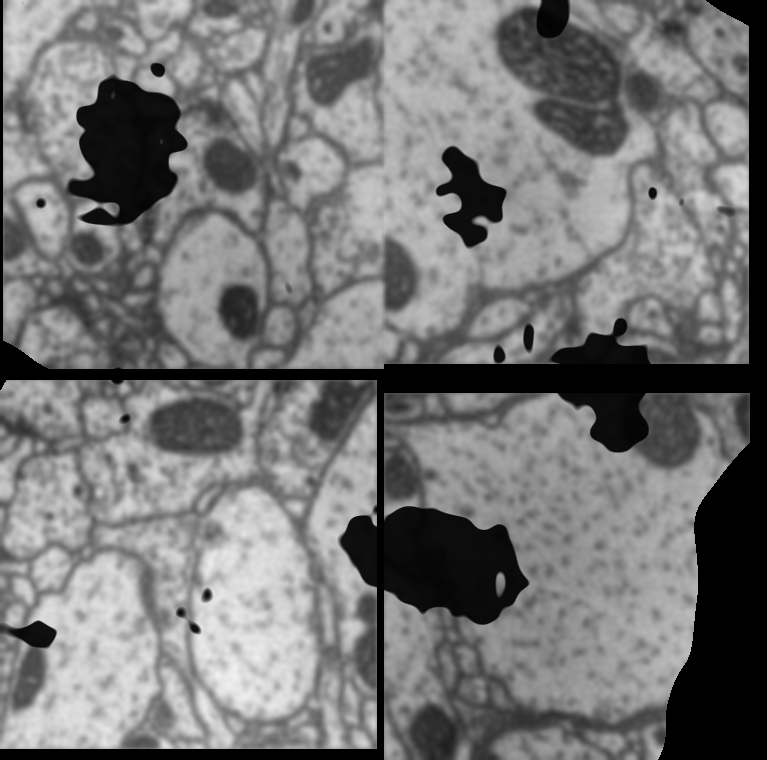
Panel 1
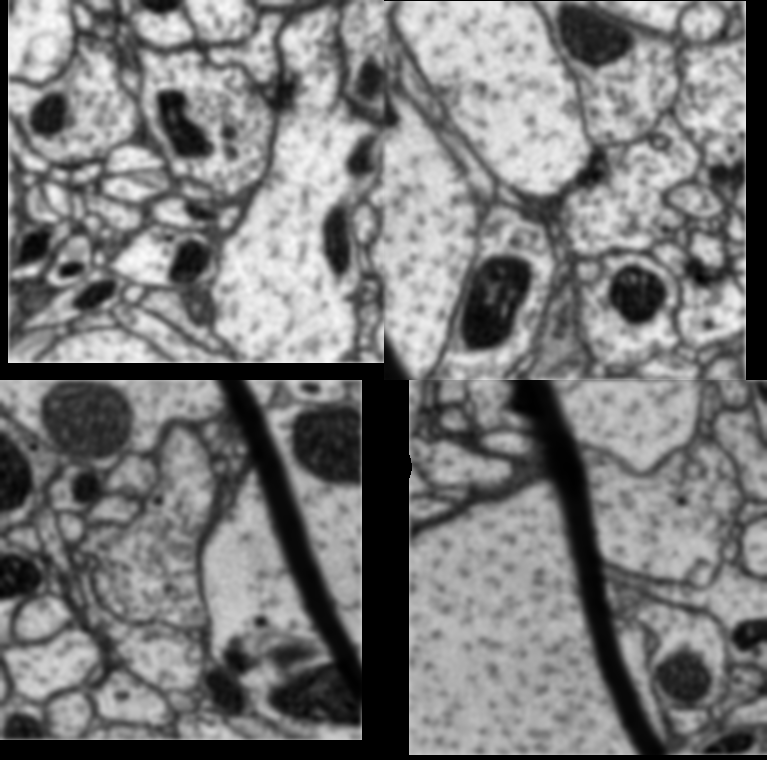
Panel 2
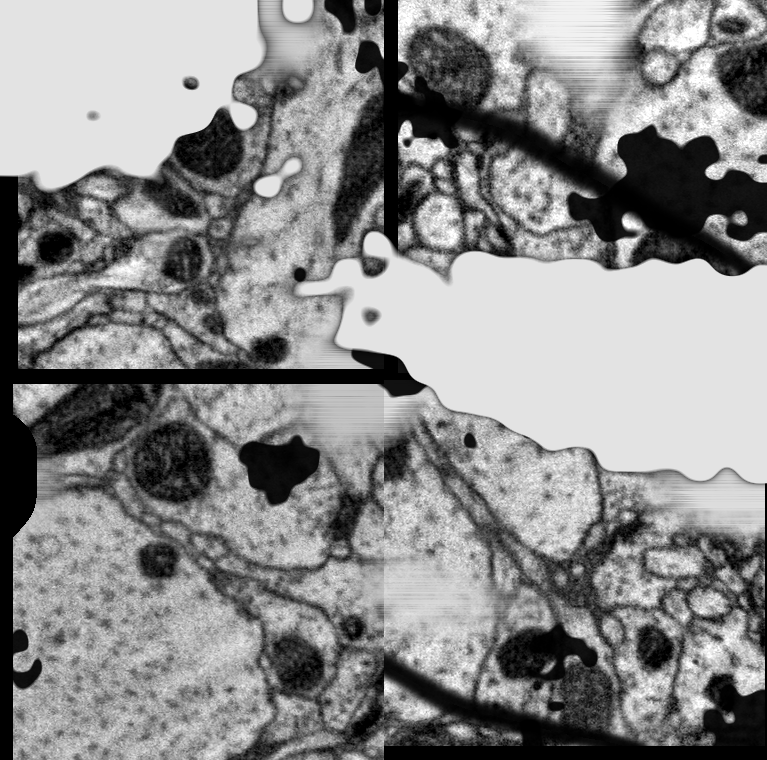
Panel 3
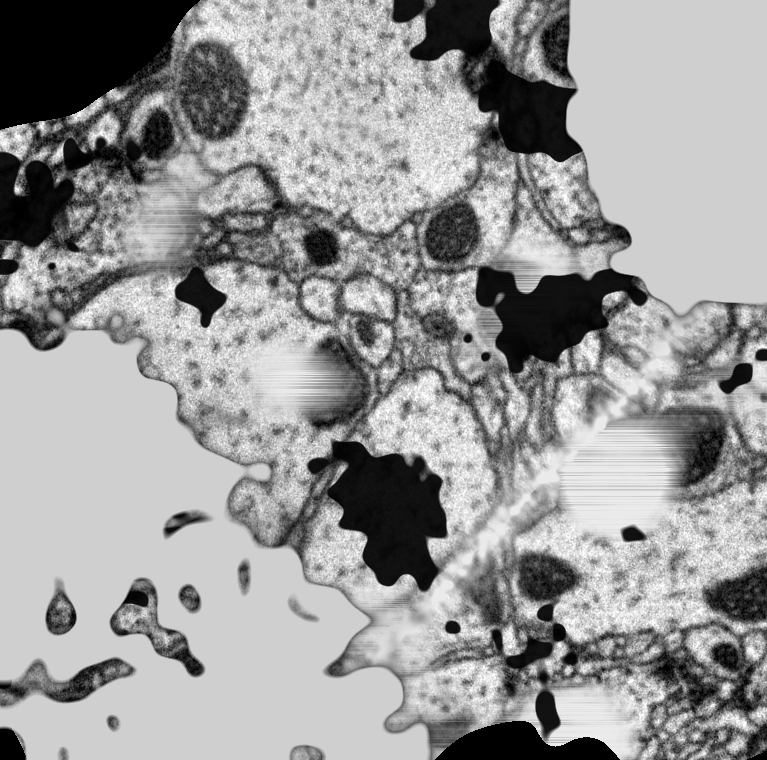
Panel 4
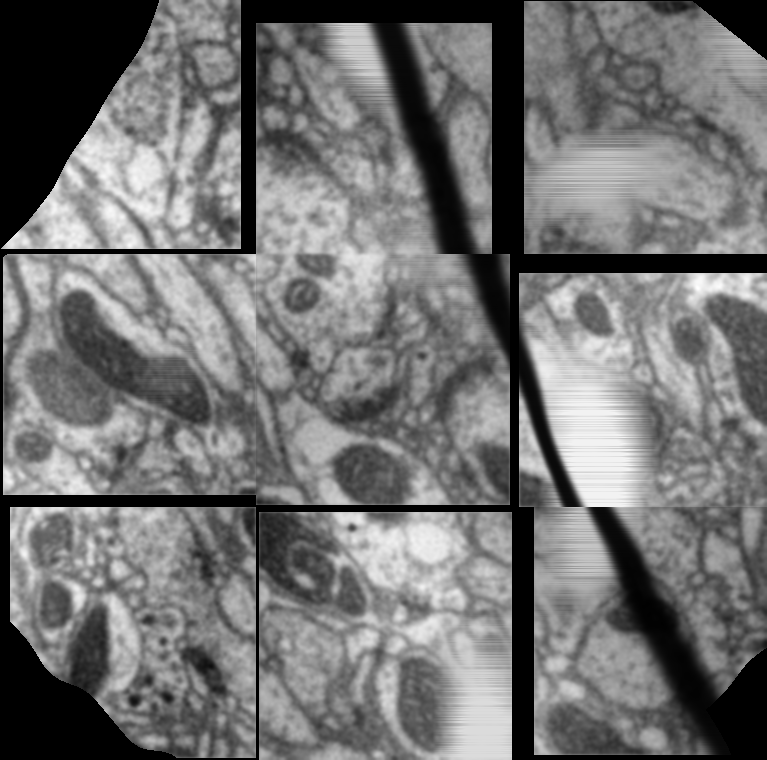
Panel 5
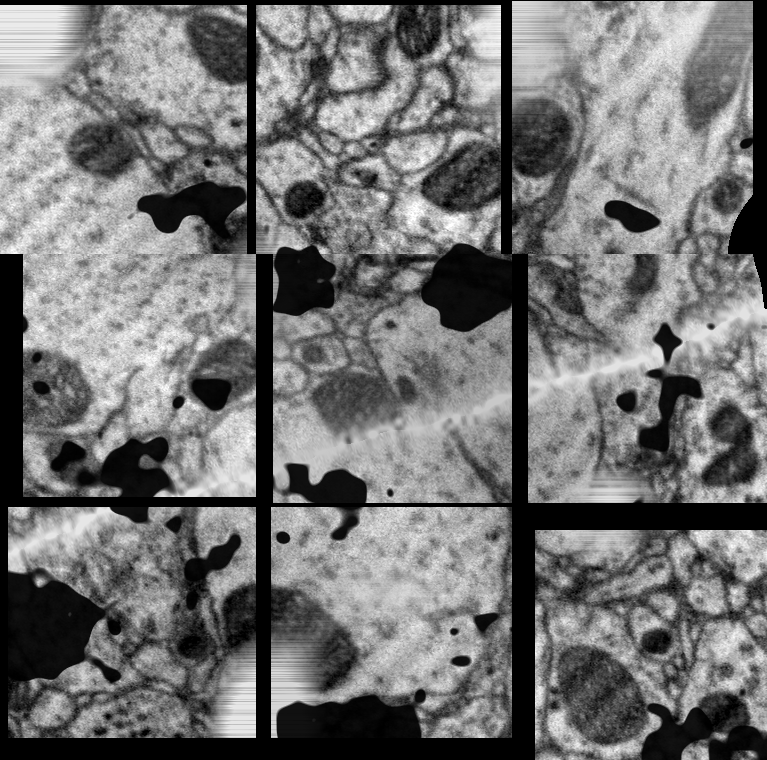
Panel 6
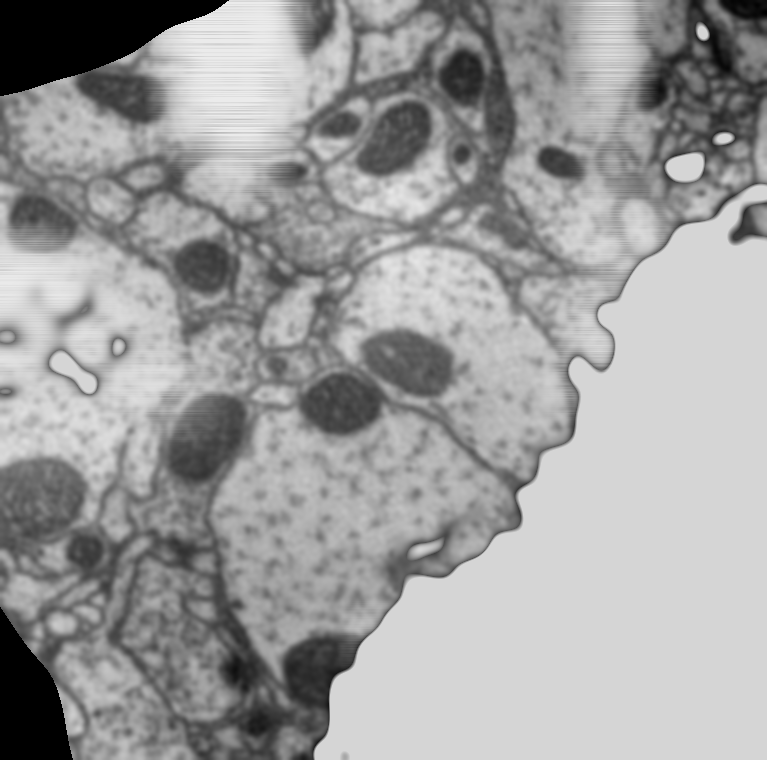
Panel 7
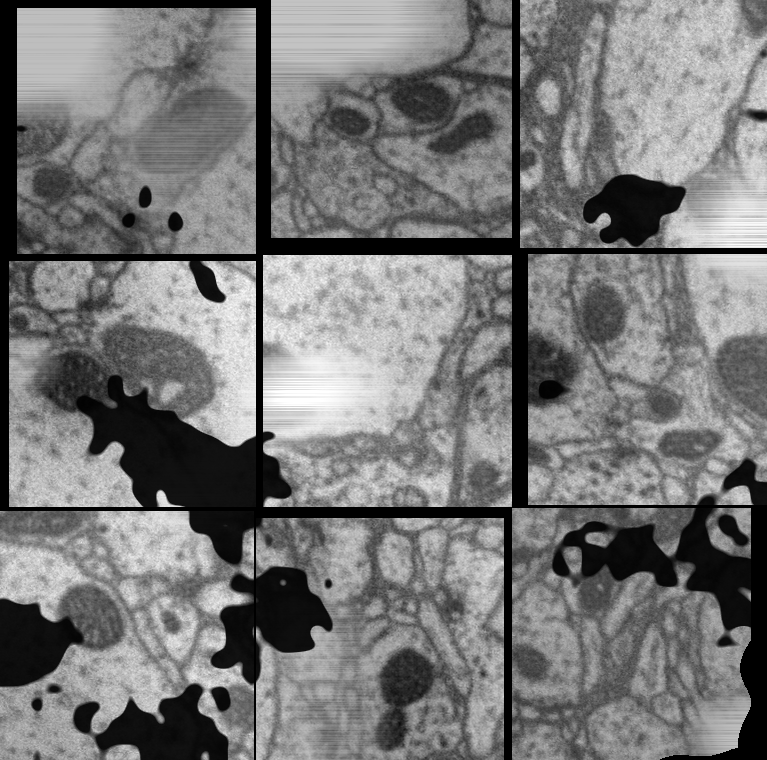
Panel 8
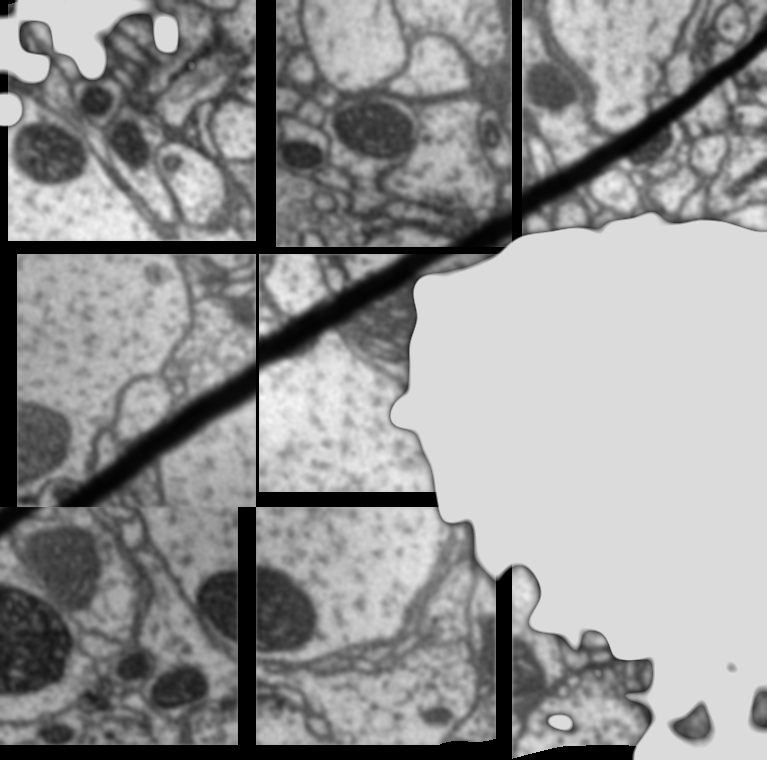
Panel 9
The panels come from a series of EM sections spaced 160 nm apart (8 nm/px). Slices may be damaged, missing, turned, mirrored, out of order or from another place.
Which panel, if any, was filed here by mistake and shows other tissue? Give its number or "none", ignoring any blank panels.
5

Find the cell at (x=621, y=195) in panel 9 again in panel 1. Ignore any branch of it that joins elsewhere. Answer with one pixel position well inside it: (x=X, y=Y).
(x=50, y=570)

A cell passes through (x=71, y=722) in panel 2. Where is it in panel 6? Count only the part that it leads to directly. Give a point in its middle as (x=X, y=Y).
(x=52, y=710)

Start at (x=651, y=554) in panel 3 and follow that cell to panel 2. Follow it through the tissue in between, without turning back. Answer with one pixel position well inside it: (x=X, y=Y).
(x=698, y=201)

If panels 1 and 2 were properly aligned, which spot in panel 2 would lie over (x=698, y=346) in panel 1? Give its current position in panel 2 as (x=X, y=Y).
(x=83, y=498)

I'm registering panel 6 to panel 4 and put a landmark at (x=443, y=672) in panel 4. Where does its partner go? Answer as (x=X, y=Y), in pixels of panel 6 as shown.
(x=708, y=442)

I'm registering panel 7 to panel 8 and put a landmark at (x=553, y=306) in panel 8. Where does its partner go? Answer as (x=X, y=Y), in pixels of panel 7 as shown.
(x=102, y=666)

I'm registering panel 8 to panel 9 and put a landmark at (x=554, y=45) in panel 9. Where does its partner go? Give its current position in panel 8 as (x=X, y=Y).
(x=600, y=68)

